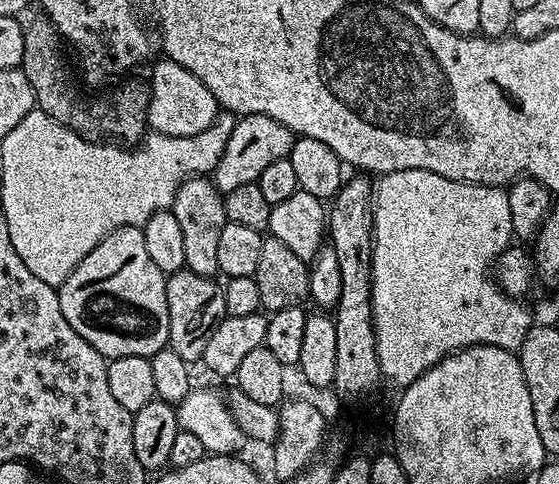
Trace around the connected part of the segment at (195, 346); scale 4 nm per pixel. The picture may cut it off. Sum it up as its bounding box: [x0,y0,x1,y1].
[166,269,226,363]

